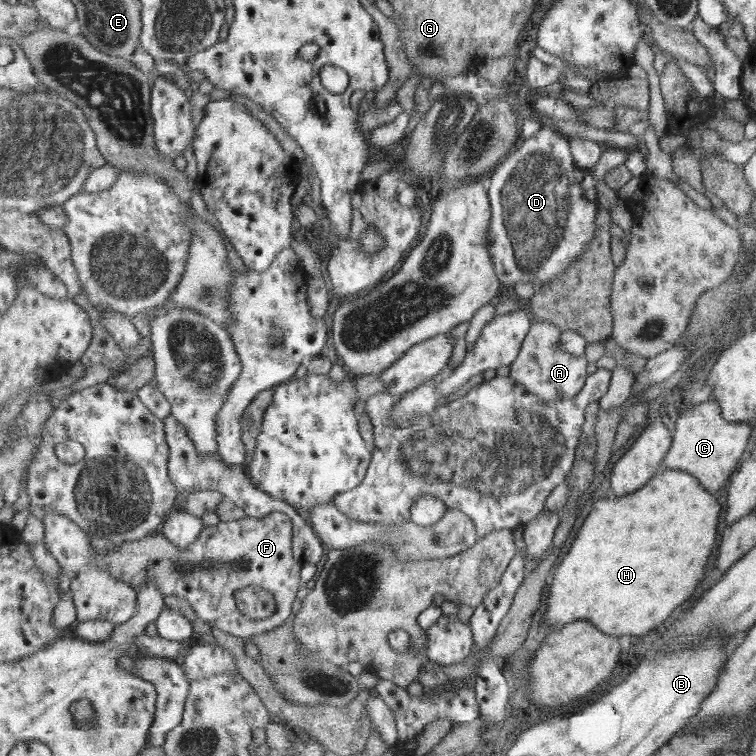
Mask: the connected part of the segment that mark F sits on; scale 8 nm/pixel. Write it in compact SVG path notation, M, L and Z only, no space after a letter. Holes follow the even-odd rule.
M277 512L272 513L271 515L267 515L262 519L254 519L253 517L245 517L243 519L237 519L232 521L220 522L215 525L209 525L202 530L200 534L200 538L198 538L191 547L187 547L187 549L183 550L183 548L179 547L177 544L173 543L168 539L163 532L158 531L156 535L147 535L145 538L141 540L123 542L120 545L117 545L114 550L112 550L111 554L107 554L105 556L99 556L97 554L92 554L94 558L92 560L98 565L105 565L107 568L111 569L111 572L123 582L128 582L132 584L133 587L136 588L137 591L140 591L145 585L147 581L155 581L159 588L162 590L162 593L165 596L176 596L179 598L186 599L192 606L194 612L197 614L199 619L207 622L210 626L217 627L223 631L226 631L229 634L241 637L246 640L249 637L255 634L263 634L273 629L277 629L278 626L281 626L289 617L293 616L293 602L295 602L295 598L297 598L297 592L299 592L299 586L303 585L303 580L305 579L302 574L302 566L301 563L295 560L294 556L294 548L293 548L293 537L294 537L294 523L291 520L291 517L288 514ZM246 586L262 586L265 590L270 590L276 598L277 601L277 610L275 614L271 616L262 618L262 619L254 619L249 618L239 607L237 599L235 598L235 594L237 594L238 590L245 588Z

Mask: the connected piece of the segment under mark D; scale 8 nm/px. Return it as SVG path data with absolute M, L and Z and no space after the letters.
M545 126L537 136L519 141L516 151L495 168L488 189L492 202L488 244L501 282L547 284L567 272L586 253L597 231L595 223L601 205L598 182L607 178L609 170L625 164L627 150L629 148L607 147L597 165L584 169L576 165L569 137L552 126Z

